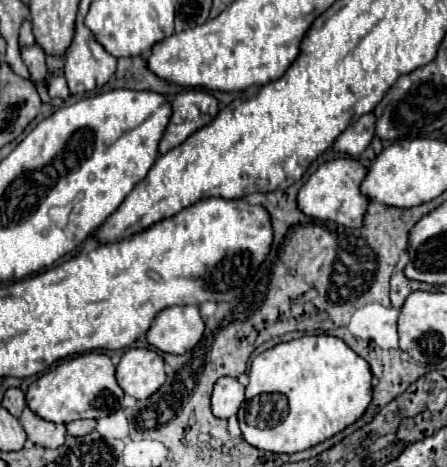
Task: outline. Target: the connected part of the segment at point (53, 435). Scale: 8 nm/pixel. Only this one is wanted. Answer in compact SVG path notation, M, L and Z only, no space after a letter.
M26 408L20 416L20 422L28 434L28 438L42 448L60 448L66 440L66 426L42 420L30 408Z

